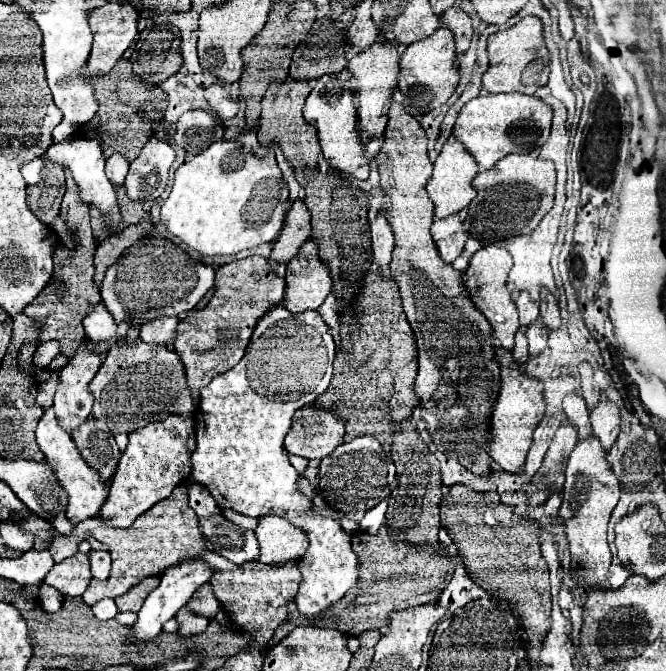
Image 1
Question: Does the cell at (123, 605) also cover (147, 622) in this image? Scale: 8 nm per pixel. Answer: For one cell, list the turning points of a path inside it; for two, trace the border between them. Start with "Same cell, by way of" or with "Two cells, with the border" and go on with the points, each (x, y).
Two cells, with the border (138, 613), (142, 609), (142, 606), (144, 605), (144, 602), (146, 601), (148, 594), (150, 594), (152, 590), (155, 590), (160, 585), (161, 576)

